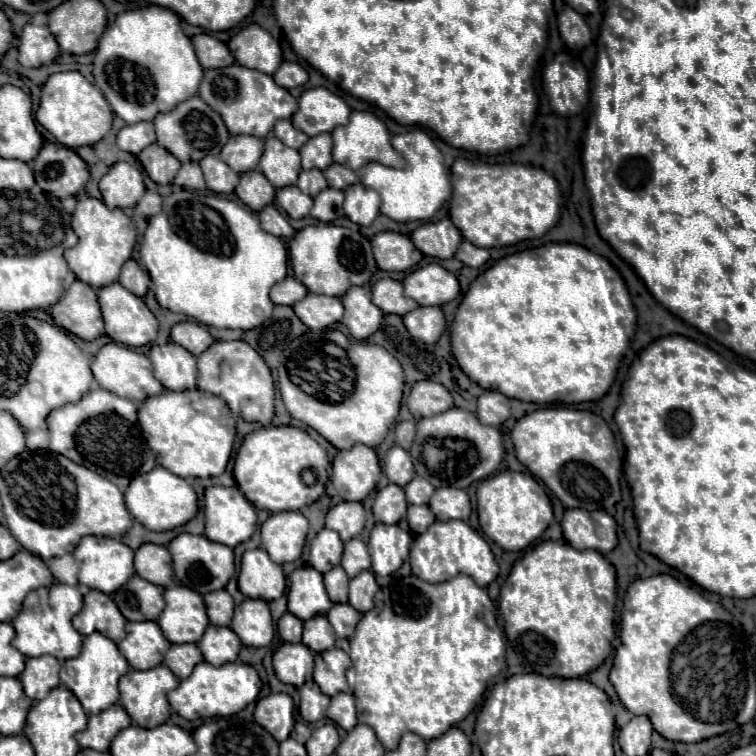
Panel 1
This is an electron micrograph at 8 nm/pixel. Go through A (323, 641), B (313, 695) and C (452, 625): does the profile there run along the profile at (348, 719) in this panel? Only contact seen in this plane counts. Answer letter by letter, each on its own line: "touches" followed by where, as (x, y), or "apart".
A: apart
B: touches (327, 706)
C: touches (355, 705)

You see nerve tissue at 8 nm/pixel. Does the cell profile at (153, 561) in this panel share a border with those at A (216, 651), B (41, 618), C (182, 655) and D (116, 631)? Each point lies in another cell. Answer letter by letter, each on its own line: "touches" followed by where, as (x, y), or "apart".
A: apart
B: apart
C: apart
D: apart

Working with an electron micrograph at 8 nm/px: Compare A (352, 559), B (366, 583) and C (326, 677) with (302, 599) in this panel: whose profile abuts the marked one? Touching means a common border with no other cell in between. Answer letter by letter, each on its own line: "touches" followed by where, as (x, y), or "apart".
A: apart
B: apart
C: apart

